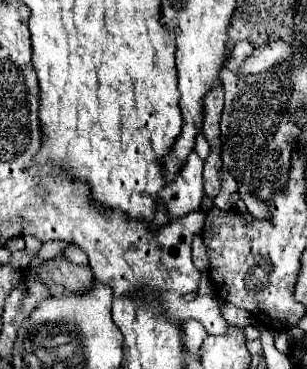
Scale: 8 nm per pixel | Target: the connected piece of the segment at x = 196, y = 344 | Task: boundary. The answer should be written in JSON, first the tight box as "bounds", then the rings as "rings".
{"bounds":[184,321,208,353],"rings":[[[188,321],[186,327],[184,327],[184,333],[186,333],[186,339],[188,339],[186,345],[192,349],[192,353],[198,353],[202,341],[204,341],[206,335],[208,335],[208,331],[204,329],[204,325],[198,323],[198,321]]]}

